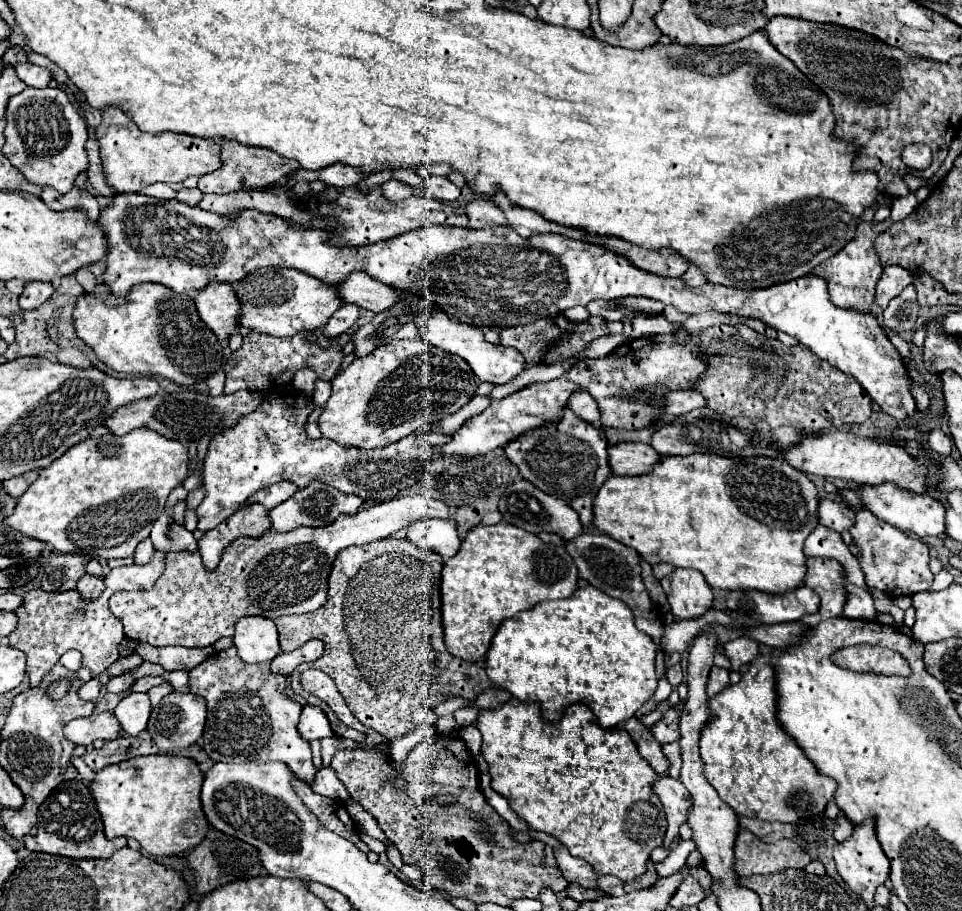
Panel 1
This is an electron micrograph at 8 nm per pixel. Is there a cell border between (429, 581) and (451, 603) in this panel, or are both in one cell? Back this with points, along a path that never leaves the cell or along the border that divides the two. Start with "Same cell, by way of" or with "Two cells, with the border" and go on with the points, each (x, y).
Two cells, with the border (443, 561), (440, 583), (443, 640), (446, 649), (454, 657), (459, 657), (461, 660), (468, 661)

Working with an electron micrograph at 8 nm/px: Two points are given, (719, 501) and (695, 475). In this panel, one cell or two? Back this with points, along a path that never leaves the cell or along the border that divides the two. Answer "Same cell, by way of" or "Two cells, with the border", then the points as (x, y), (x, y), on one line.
Same cell, by way of (719, 503)

